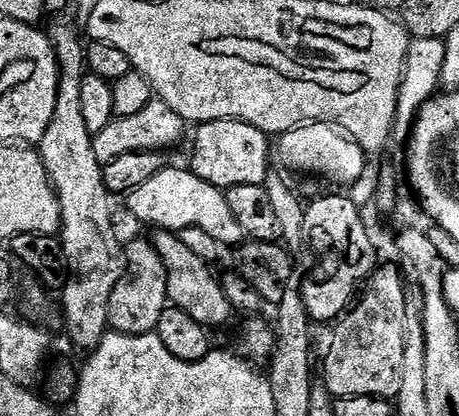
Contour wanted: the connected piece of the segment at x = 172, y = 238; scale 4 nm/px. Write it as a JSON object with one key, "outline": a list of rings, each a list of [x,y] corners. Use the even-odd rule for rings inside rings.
{"outline":[[[160,230],[155,235],[151,237],[151,242],[166,266],[169,305],[178,310],[186,310],[186,314],[190,314],[194,322],[204,325],[209,330],[215,330],[219,324],[233,319],[234,313],[230,302],[226,302],[223,283],[217,277],[216,280],[212,277],[210,264],[194,254],[194,251],[180,240],[177,233]]]}

